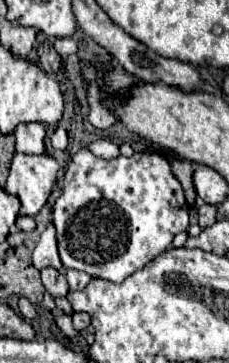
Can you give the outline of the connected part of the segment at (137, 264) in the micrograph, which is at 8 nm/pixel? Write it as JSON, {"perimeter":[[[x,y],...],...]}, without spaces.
{"perimeter":[[[83,148],[73,156],[65,170],[63,190],[53,206],[53,224],[57,228],[59,256],[65,268],[83,270],[89,276],[111,282],[123,282],[129,274],[165,252],[177,232],[189,230],[189,208],[179,180],[173,176],[171,166],[163,156],[155,152],[135,152],[131,158],[117,156],[113,160],[103,160]]]}

